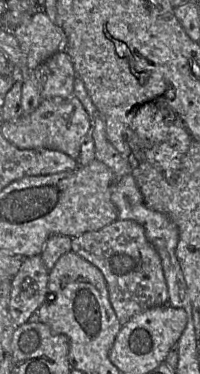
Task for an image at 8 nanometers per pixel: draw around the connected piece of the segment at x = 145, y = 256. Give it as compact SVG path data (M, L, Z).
M117 220L98 231L87 232L72 238L71 251L94 265L102 273L109 292L109 300L121 325L148 309L168 305L169 294L161 258L145 236L144 228L128 220Z

